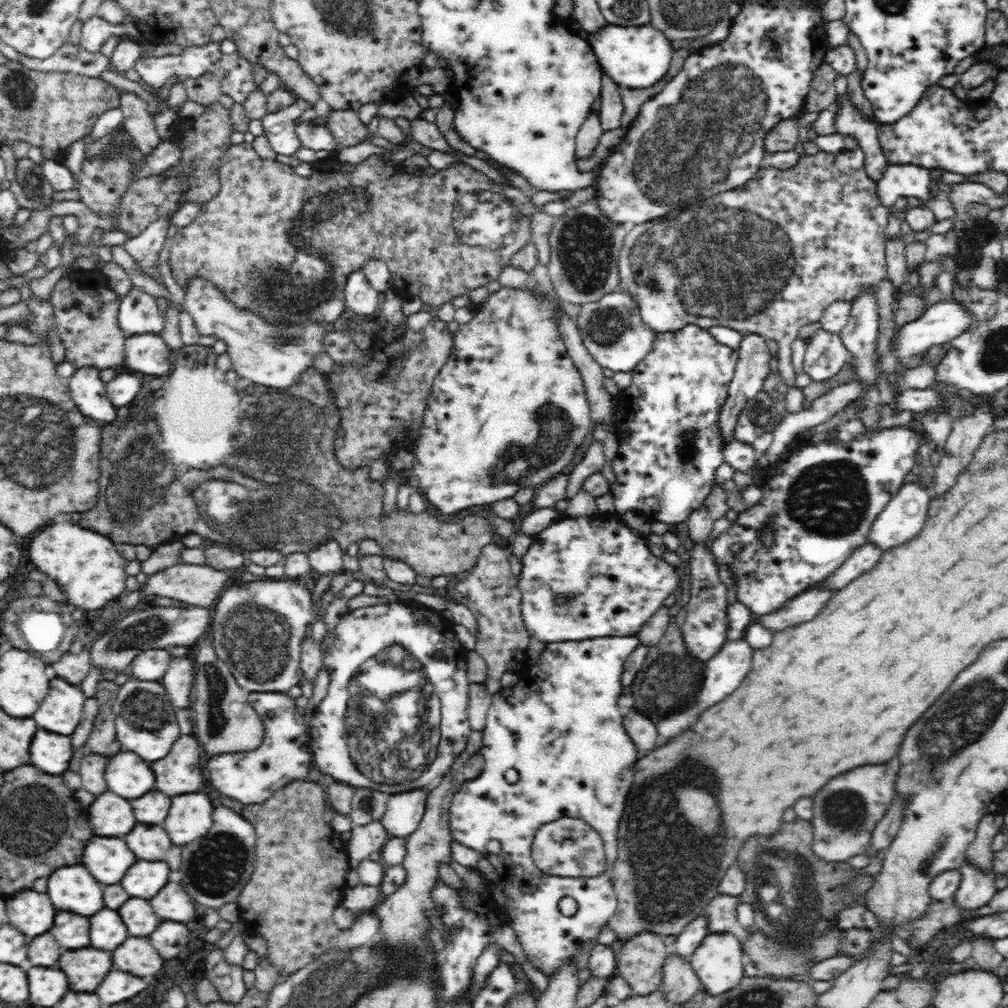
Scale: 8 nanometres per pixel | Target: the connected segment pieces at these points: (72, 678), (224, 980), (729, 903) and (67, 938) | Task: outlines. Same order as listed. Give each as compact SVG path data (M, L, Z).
M77 648L66 652L58 662L52 664L54 674L72 685L80 685L92 668L90 652L86 648Z
M222 959L205 973L206 979L214 983L216 991L220 993L220 1001L236 1004L247 991L242 972L244 972L242 965L232 965L232 962Z
M719 894L708 902L708 908L704 908L702 915L708 919L710 932L738 932L738 919L736 908L742 904L741 896Z
M58 912L52 934L56 936L60 946L76 950L76 948L90 946L88 928L90 928L88 918L84 918L80 914L60 914Z

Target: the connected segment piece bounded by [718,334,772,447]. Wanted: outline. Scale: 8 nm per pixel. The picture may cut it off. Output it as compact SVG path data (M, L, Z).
M758 334L744 336L738 348L739 360L735 368L734 376L729 384L729 393L726 402L723 404L722 412L720 414L720 422L718 422L721 430L721 439L723 446L734 441L734 428L738 423L738 418L743 412L748 400L754 398L760 391L762 391L762 384L764 379L768 376L770 366L769 360L772 358L768 346L765 343L766 338Z

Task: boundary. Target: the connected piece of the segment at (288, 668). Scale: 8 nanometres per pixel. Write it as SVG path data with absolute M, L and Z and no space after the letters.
M265 577L245 583L236 582L222 592L215 602L210 631L216 655L224 659L237 684L249 693L256 691L286 692L301 684L300 654L302 640L317 620L320 600L312 602L311 581Z

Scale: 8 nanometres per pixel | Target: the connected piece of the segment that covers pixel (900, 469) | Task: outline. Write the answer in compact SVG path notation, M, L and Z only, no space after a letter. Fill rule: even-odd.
M903 425L874 430L868 437L852 442L813 442L805 447L789 448L774 464L761 470L766 481L766 484L760 486L763 494L761 502L738 513L737 520L731 522L730 528L713 540L711 547L718 563L732 568L738 585L736 600L760 617L776 614L786 602L806 591L812 584L822 582L834 574L853 550L867 542L872 523L900 490L904 477L915 465L918 447L924 435L920 428ZM768 525L774 527L774 544L770 548L759 540L759 532ZM736 543L742 546L738 559L730 551L730 546Z

